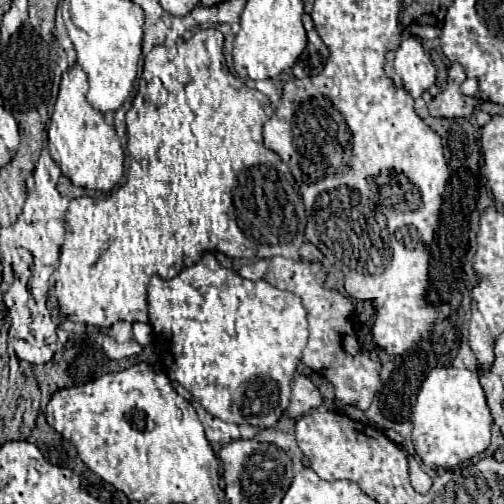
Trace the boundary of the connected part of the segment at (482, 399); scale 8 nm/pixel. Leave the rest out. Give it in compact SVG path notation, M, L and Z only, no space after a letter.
M440 366L430 370L412 410L414 450L428 468L454 468L484 452L490 444L492 416L478 374L468 368Z

